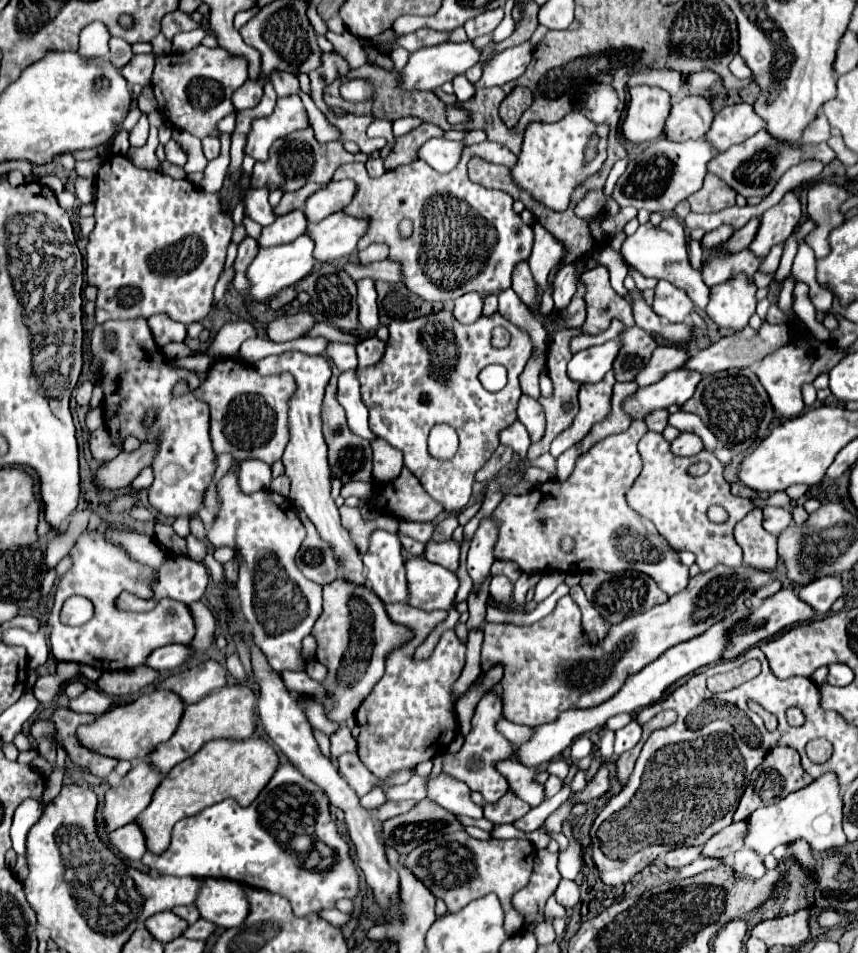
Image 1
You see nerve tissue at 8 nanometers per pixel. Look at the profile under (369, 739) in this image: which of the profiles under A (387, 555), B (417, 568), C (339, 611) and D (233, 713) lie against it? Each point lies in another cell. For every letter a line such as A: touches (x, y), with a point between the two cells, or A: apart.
A: touches (395, 602)
B: touches (425, 610)
C: touches (389, 654)
D: apart

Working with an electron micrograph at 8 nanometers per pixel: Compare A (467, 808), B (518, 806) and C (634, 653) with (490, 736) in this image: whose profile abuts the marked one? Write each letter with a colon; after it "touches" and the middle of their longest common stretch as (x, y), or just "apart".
A: touches (457, 779)
B: touches (498, 799)
C: touches (501, 706)

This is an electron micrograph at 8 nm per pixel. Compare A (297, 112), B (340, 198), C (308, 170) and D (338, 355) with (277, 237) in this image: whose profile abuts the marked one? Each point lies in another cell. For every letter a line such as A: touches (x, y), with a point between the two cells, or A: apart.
A: apart
B: touches (305, 216)
C: apart
D: apart

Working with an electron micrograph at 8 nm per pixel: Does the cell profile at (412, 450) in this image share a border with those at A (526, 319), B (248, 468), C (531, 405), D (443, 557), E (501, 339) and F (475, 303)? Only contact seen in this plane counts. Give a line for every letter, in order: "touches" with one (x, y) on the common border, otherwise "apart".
A: touches (518, 329)
B: apart
C: touches (516, 406)
D: apart
E: touches (490, 337)
F: touches (462, 323)

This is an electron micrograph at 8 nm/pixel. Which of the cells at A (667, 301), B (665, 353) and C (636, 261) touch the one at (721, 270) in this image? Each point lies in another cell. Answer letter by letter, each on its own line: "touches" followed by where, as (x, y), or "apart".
A: apart
B: apart
C: touches (703, 280)

